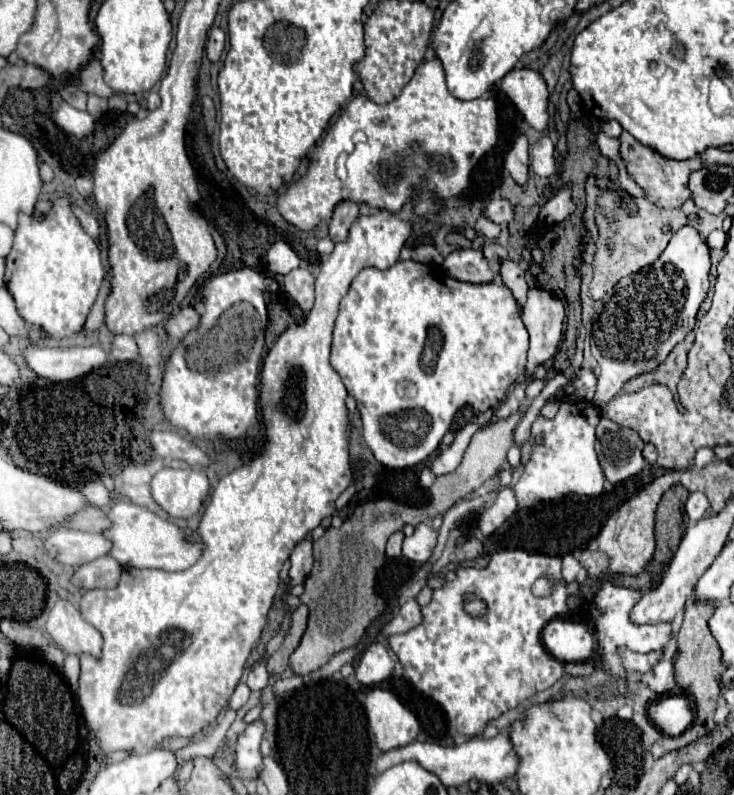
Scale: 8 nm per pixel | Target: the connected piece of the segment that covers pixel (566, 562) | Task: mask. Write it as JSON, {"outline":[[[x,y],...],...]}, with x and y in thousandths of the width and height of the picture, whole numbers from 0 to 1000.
{"outline":[[[770,697],[766,702],[766,725],[771,733],[781,732],[789,722],[789,717],[794,714],[792,707],[781,699],[781,697]]]}

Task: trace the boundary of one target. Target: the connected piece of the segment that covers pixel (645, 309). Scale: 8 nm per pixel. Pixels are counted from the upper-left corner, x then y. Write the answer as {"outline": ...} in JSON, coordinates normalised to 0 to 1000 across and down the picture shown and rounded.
{"outline":[[[933,284],[917,294],[911,309],[887,337],[876,337],[838,357],[838,370],[824,380],[808,405],[805,443],[819,460],[813,493],[808,498],[811,511],[824,513],[851,481],[903,458],[911,443],[944,415],[950,390],[966,365],[966,335],[960,302],[947,287]]]}

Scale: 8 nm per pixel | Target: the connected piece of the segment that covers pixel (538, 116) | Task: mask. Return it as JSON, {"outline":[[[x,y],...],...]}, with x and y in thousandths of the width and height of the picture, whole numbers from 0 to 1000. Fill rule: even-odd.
{"outline":[[[696,88],[683,101],[683,113],[696,123],[718,156],[723,156],[729,164],[740,164],[745,158],[748,113],[743,98],[732,88]]]}

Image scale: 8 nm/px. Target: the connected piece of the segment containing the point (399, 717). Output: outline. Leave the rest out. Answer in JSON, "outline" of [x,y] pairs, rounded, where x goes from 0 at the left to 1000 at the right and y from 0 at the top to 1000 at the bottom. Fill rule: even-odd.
{"outline":[[[522,865],[503,868],[497,881],[497,898],[519,946],[560,936],[574,916],[565,898]]]}

